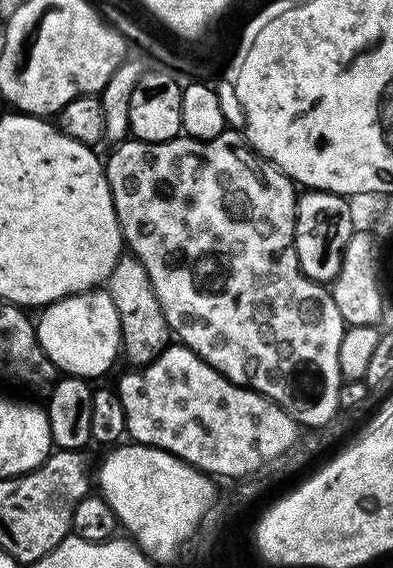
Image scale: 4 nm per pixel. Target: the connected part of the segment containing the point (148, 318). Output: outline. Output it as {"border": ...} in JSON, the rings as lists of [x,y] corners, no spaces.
{"border":[[[134,256],[120,257],[119,263],[107,278],[105,292],[117,304],[119,318],[123,321],[122,357],[127,357],[135,368],[142,368],[157,360],[157,356],[161,356],[161,352],[172,345],[173,331],[167,323],[163,305],[157,298],[153,280],[149,278],[145,264],[141,264],[141,260]]]}

